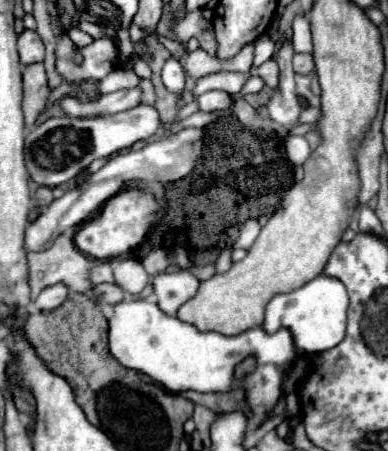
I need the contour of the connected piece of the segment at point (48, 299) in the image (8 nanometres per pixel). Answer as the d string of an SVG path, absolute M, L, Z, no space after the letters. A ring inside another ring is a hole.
M55 284L51 288L45 288L39 298L35 300L35 306L43 312L51 312L55 308L59 308L69 296L69 288L65 284Z

